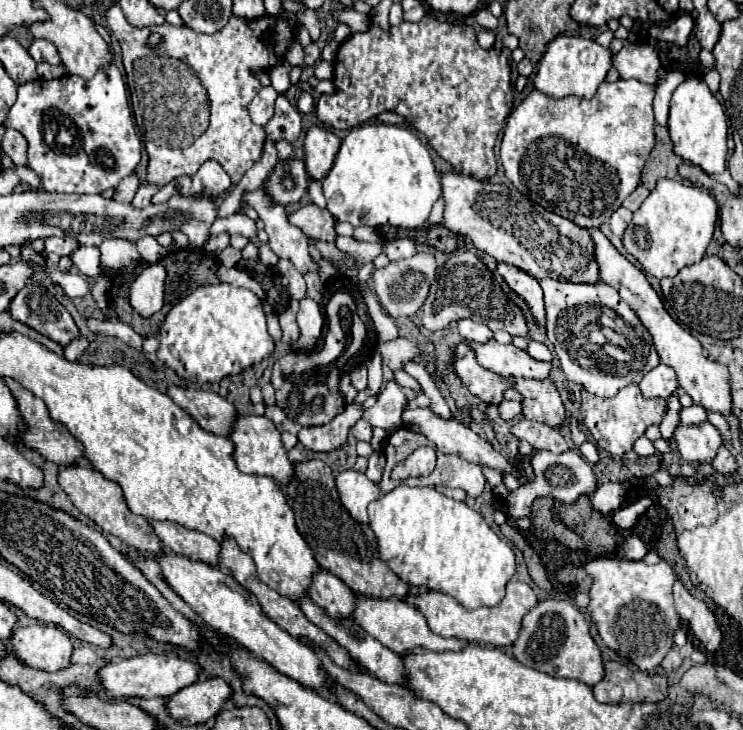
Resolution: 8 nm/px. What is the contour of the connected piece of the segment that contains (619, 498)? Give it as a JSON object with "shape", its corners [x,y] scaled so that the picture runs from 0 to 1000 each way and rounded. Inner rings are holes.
{"shape":[[[814,659],[809,667],[803,667],[803,673],[795,681],[795,692],[801,700],[820,705],[825,700],[830,700],[838,692],[841,684],[841,673],[838,664],[833,659]]]}

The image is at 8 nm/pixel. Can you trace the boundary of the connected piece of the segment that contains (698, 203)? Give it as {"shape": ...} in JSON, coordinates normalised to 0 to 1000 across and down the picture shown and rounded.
{"shape":[[[892,245],[884,248],[884,256],[852,292],[852,303],[838,322],[838,336],[863,360],[865,371],[884,382],[908,379],[922,363],[933,363],[946,355],[960,325],[962,305],[965,275],[954,262],[906,245]]]}

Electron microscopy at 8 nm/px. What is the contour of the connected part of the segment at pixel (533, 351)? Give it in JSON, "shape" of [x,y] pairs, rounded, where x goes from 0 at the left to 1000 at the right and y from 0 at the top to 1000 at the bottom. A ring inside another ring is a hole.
{"shape":[[[712,467],[709,473],[709,484],[717,489],[717,492],[725,492],[725,495],[742,495],[742,481],[731,473],[731,470],[723,470],[723,467]]]}

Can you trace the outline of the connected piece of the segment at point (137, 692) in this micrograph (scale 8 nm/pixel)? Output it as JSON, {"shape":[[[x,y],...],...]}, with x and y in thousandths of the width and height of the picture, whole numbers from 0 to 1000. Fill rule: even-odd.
{"shape":[[[198,895],[198,897],[187,897],[187,900],[176,900],[176,903],[166,903],[166,905],[155,905],[147,908],[144,914],[139,914],[133,919],[133,927],[139,933],[139,941],[144,944],[144,949],[149,955],[233,955],[241,944],[260,938],[273,922],[273,914],[265,905],[254,905],[254,903],[241,903],[241,900],[230,900],[230,897],[209,897],[209,895]]]}

